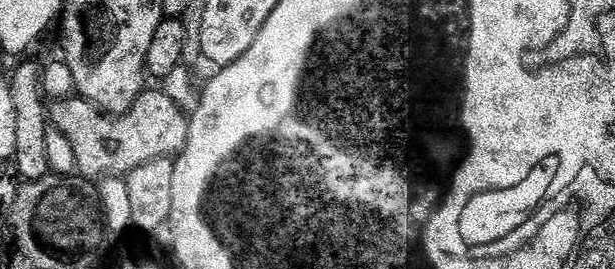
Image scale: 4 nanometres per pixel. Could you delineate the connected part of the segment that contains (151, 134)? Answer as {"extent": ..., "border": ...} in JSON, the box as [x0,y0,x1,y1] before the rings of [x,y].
{"extent":[47,89,189,181],"border":[[[161,89],[142,90],[133,107],[122,115],[110,115],[80,97],[58,99],[48,108],[47,118],[75,149],[77,171],[90,181],[124,177],[147,161],[176,156],[185,147],[189,119],[181,107]]]}

